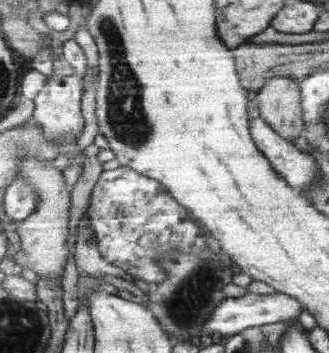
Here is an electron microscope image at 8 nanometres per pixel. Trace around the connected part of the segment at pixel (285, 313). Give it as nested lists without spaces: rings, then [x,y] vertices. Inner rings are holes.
[[[247,291],[243,296],[238,298],[226,298],[210,316],[205,323],[203,333],[218,333],[227,337],[238,335],[252,326],[270,325],[270,323],[278,323],[278,321],[291,321],[300,317],[300,313],[305,309],[305,305],[293,298],[291,295],[282,292],[274,292],[269,295],[259,295]]]

